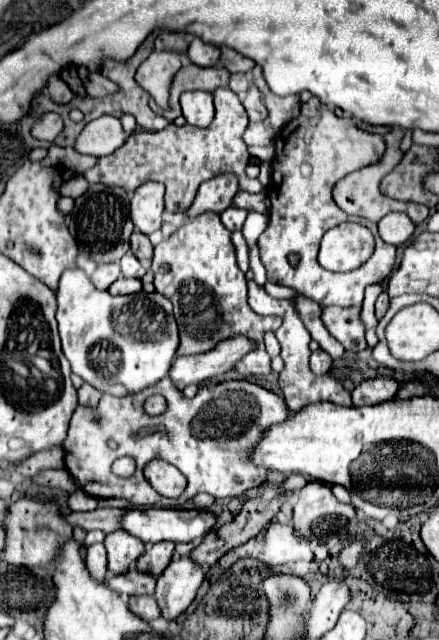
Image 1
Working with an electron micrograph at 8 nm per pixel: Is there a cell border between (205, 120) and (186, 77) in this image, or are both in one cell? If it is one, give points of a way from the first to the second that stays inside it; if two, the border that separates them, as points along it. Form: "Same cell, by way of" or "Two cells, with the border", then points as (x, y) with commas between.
Two cells, with the border (182, 115), (181, 105), (179, 104), (179, 98), (182, 96), (182, 93), (199, 90), (212, 92)

